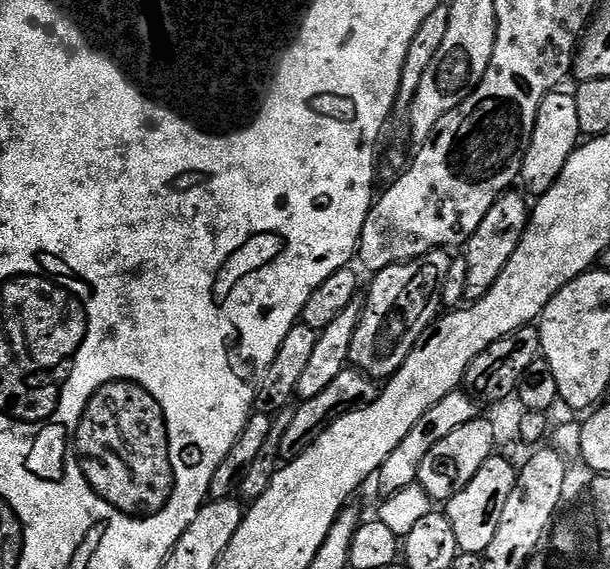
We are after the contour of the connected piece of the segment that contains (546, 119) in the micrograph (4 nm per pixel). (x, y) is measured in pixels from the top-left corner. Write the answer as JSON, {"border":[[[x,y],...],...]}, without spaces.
{"border":[[[561,92],[548,93],[543,99],[539,107],[539,115],[535,115],[535,131],[531,131],[531,143],[527,147],[527,155],[521,164],[520,184],[525,184],[524,188],[530,194],[533,192],[533,195],[546,193],[555,183],[555,179],[559,179],[559,171],[563,171],[567,159],[571,159],[574,149],[583,137],[573,93]]]}

